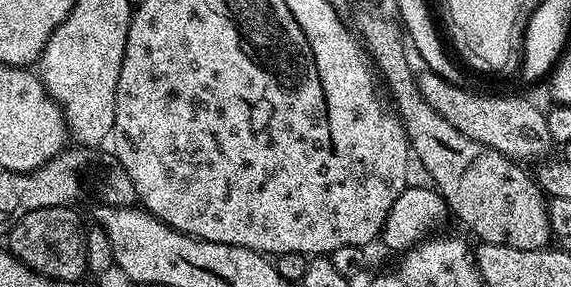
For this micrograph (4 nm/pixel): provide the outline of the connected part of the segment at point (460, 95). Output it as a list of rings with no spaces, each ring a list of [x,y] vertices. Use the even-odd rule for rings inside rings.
[[[421,72],[417,76],[421,94],[461,134],[518,162],[539,162],[550,153],[547,151],[552,151],[549,126],[545,126],[545,112],[542,107],[539,109],[537,105],[530,104],[519,96],[482,96],[479,92],[470,92],[466,86],[450,84],[435,72]]]

